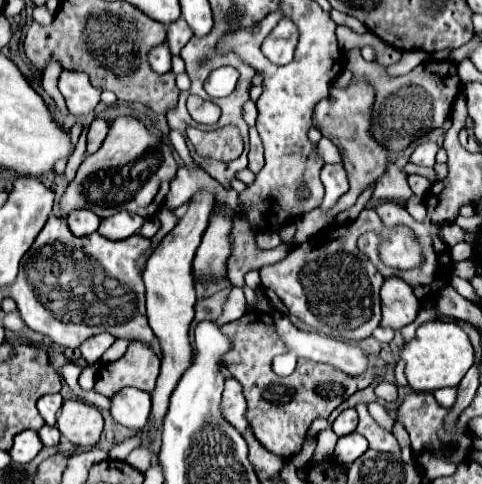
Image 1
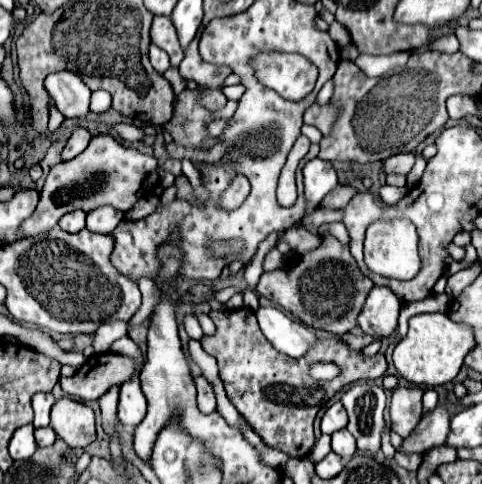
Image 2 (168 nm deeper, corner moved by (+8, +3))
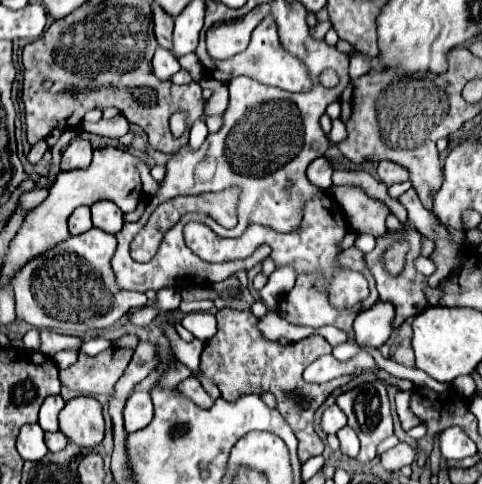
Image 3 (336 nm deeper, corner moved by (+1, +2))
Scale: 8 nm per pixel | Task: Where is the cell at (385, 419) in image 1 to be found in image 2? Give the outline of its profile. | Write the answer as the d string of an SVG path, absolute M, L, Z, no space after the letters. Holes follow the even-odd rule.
M386 427L382 433L381 451L386 459L394 457L396 450L390 442L390 431L389 427Z

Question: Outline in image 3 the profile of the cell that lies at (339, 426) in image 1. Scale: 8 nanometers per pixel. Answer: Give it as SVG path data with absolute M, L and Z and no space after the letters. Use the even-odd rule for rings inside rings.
M329 406L325 412L323 412L323 432L327 434L337 434L343 426L347 426L347 416L339 410L339 406Z

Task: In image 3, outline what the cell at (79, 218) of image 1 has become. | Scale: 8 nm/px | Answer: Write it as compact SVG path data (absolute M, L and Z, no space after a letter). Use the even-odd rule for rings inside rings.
M79 206L71 216L69 216L69 232L71 234L83 234L91 230L91 210L87 206Z

